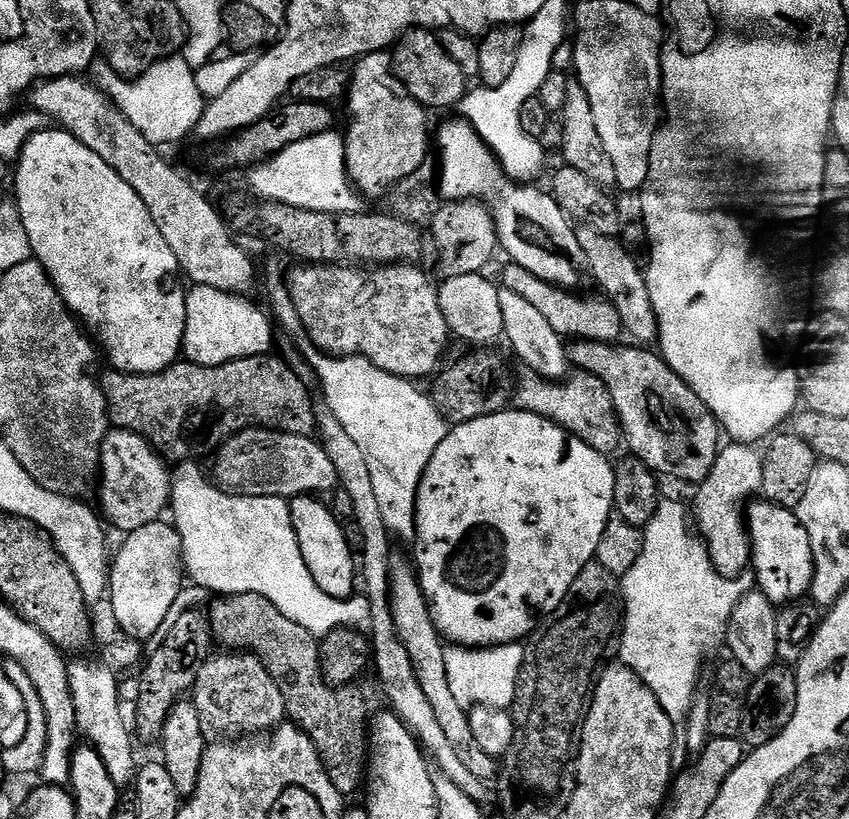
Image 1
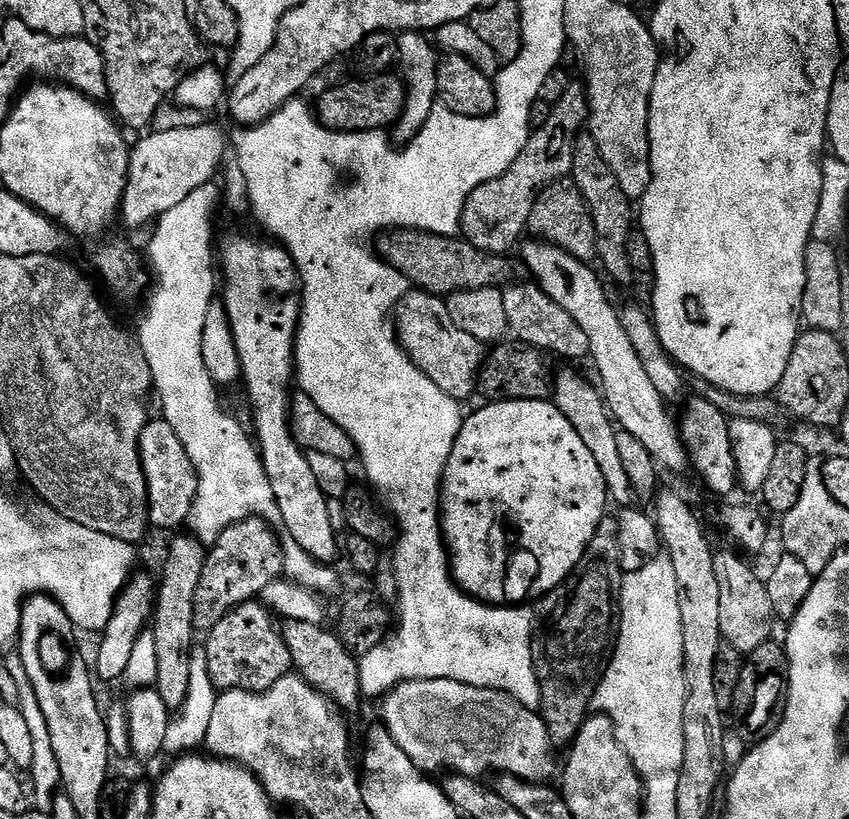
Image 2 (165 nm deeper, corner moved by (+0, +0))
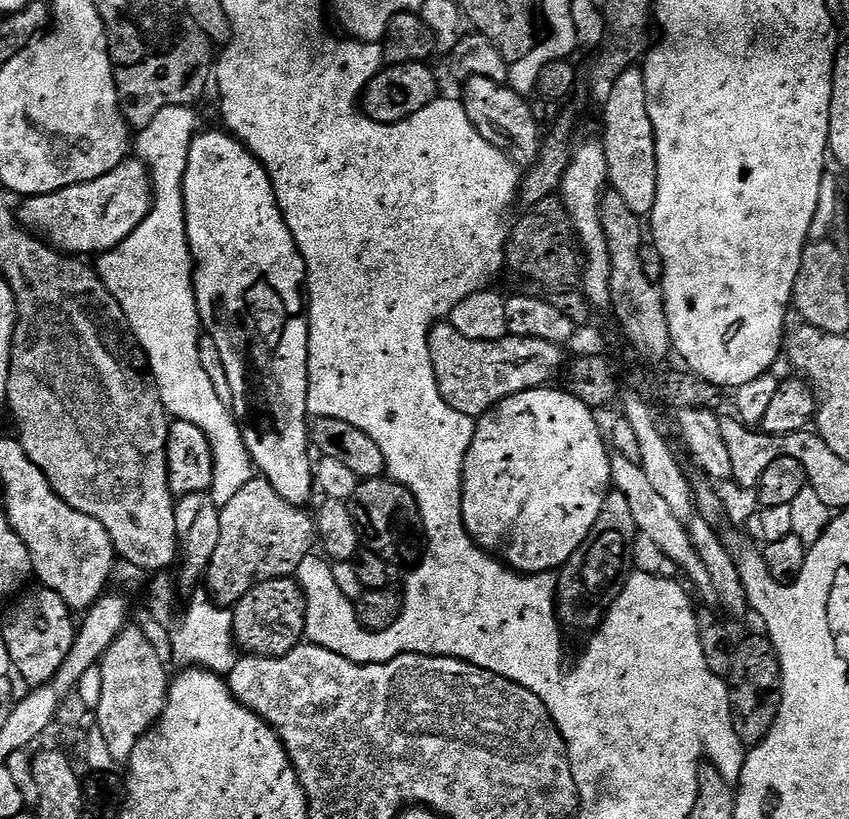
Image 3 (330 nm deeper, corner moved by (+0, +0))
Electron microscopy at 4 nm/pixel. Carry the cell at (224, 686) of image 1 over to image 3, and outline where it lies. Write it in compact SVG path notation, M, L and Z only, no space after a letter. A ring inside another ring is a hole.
M293 577L258 583L231 609L232 637L237 649L250 656L285 656L306 636L306 598Z

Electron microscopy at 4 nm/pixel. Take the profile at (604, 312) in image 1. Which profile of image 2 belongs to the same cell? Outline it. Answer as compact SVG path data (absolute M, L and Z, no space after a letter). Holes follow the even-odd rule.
M513 282L503 289L504 301L506 302L506 322L508 332L511 333L519 343L528 344L531 348L539 348L545 354L553 352L556 356L561 356L564 360L580 360L590 353L590 341L582 331L582 326L554 302L540 285L535 282L519 284Z

